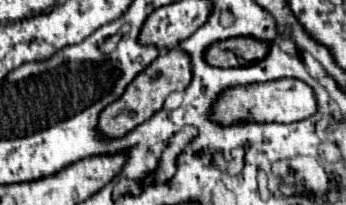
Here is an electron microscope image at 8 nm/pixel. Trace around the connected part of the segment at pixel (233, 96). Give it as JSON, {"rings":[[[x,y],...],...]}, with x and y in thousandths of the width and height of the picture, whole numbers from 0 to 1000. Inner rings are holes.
{"rings":[[[803,385],[775,405],[740,405],[717,424],[676,424],[653,444],[618,512],[618,590],[642,610],[688,590],[746,590],[746,600],[850,600],[890,580],[919,532],[908,434],[867,385]]]}

